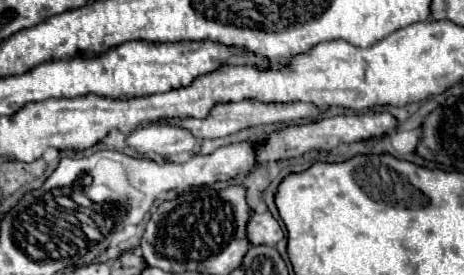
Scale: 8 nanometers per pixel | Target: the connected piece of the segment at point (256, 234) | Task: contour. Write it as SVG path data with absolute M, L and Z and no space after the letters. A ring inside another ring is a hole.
M263 211L251 217L247 225L247 235L251 237L253 245L277 245L283 239L283 229L269 211Z

